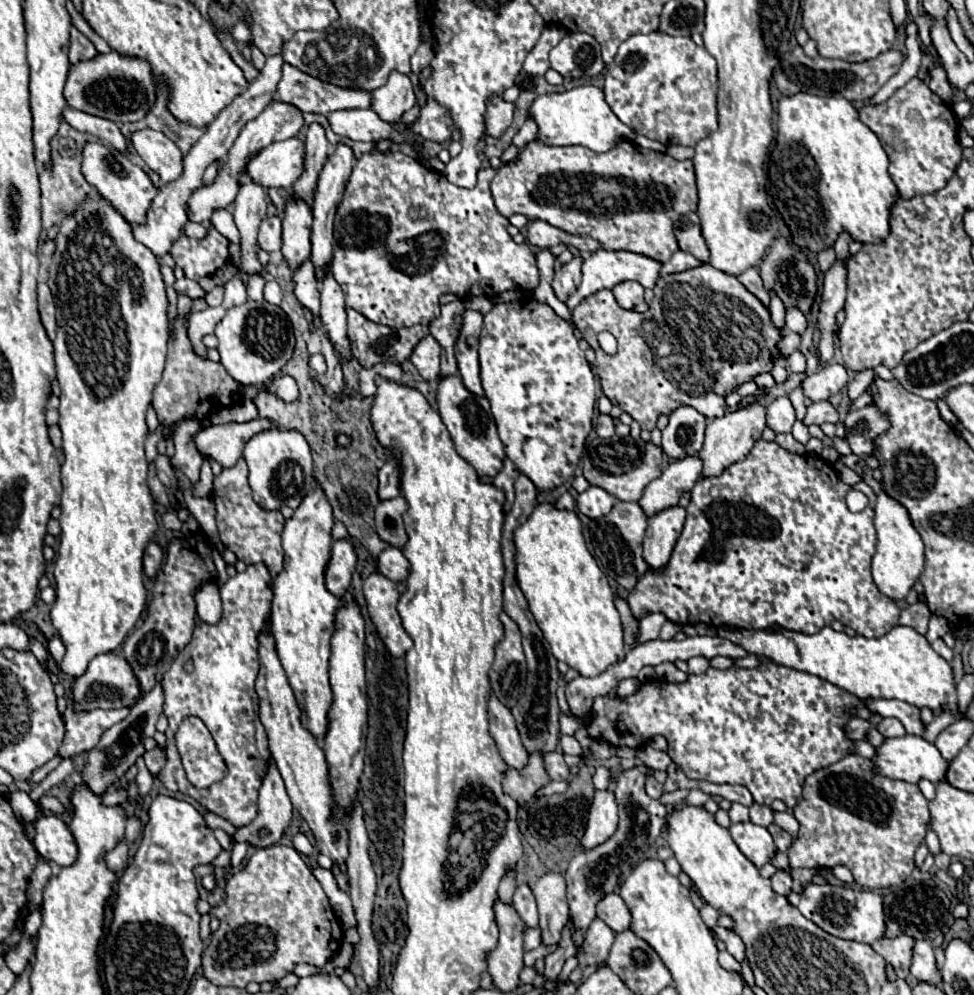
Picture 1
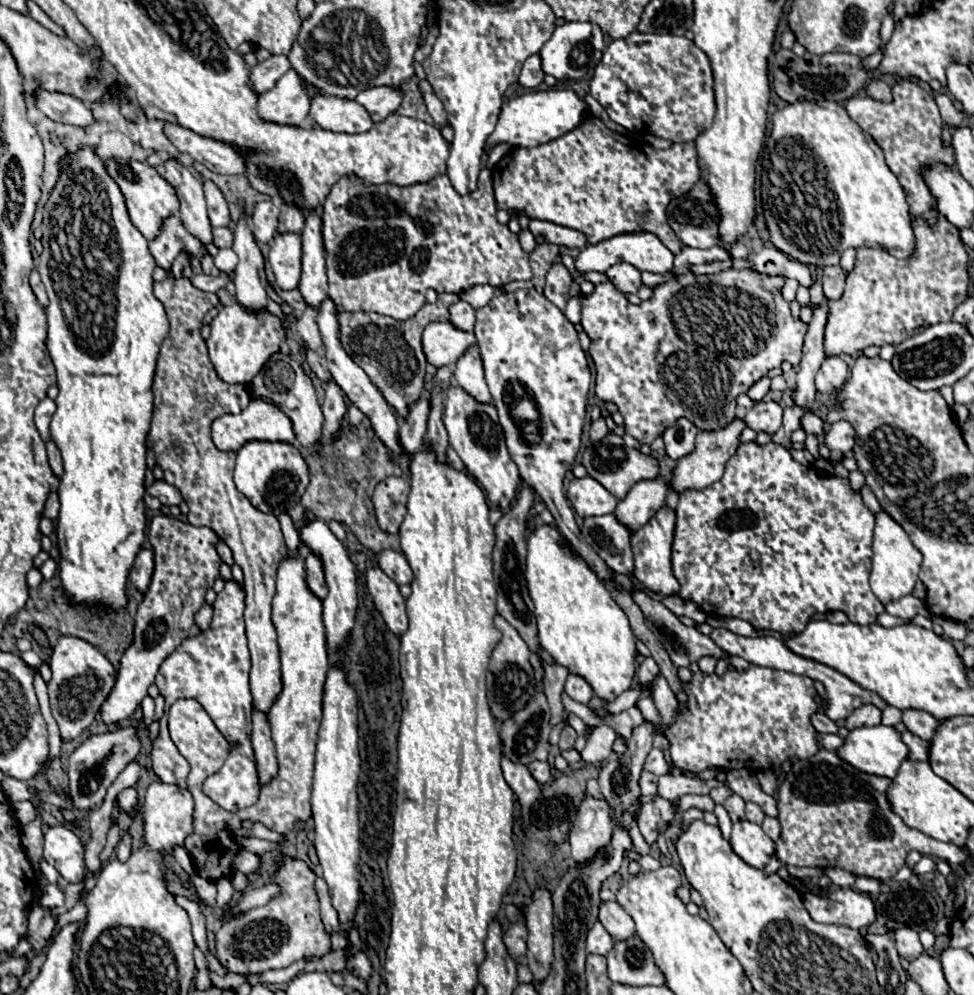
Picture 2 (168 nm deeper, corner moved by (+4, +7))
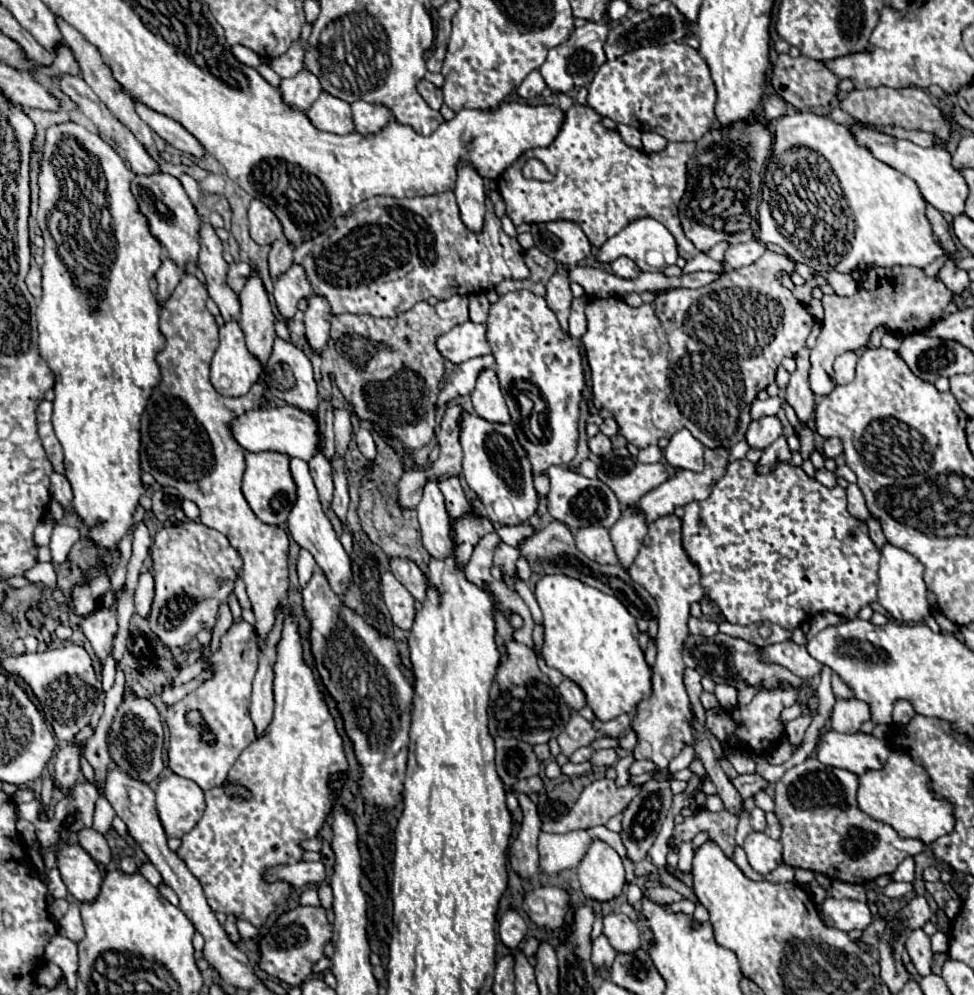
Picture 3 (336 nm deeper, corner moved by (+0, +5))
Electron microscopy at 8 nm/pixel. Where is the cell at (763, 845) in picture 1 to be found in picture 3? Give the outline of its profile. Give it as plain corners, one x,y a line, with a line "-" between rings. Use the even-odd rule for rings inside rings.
749,832
743,850
751,868
759,874
767,874
781,864
781,842
769,838
765,832

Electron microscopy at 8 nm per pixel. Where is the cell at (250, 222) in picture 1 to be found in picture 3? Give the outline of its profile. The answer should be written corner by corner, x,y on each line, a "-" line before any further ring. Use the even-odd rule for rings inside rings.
255,268
251,270
243,290
239,292
239,302
241,302
239,326
245,334
247,348
265,366
271,354
271,346
275,342
275,316
263,280

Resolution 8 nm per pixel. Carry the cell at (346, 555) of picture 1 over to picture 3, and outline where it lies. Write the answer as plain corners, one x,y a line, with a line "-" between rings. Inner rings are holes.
317,570
309,584
303,588
303,606
311,618
311,648
317,664
317,672
339,704
339,712
345,720
345,730
355,746
355,756
363,766
361,794
365,800
379,808
393,808
403,792
407,746
409,746
409,722
411,722
411,698
413,698
413,676
401,666
399,652
391,638
381,638
361,616
343,606
343,602
329,588
327,578

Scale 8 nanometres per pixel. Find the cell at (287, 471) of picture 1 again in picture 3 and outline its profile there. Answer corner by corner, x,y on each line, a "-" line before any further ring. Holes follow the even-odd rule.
247,452
245,454
245,474
243,474
243,496
249,502
251,510
265,524
283,526
289,518
293,502
297,502
297,486
289,474
289,456
281,452

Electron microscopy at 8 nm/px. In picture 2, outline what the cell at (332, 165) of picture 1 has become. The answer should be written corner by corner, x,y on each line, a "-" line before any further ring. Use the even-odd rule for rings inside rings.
313,210
305,218
303,230
303,274
299,292
307,306
319,308
327,298
325,248
321,248
321,210

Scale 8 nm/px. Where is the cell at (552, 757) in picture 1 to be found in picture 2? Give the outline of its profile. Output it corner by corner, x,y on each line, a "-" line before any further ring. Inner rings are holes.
531,762
527,768
529,768
531,776
533,776
539,784
551,782
551,766
549,766
549,762

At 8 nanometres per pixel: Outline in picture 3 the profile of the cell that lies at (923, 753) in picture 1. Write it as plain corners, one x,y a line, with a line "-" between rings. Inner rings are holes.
831,730
821,740
817,760
827,766
845,768
861,776
867,770
881,770
889,754
891,754
889,742
875,738
873,734
867,732
839,734

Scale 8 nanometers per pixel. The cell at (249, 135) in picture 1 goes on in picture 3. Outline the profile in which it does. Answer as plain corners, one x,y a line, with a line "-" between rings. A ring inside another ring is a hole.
301,70
297,76
293,78
285,78
279,84
279,92
283,102
293,108
293,110
301,110
307,112
309,106
317,100
317,96
321,94
321,84
319,80
309,74
307,70

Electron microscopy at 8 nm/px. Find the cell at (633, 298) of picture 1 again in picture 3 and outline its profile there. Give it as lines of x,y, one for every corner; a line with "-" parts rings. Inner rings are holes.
625,256
617,258
617,260
611,264
611,268
613,268
613,274
615,274
615,276
627,278
627,280
633,280
633,278
637,278
637,276
641,274
641,270
637,270
637,264
635,264
631,258
625,258

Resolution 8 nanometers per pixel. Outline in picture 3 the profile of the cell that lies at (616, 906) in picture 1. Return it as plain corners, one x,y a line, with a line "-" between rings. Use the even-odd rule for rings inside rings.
607,914
603,920
603,934
617,952
635,952
639,948
639,928
625,914

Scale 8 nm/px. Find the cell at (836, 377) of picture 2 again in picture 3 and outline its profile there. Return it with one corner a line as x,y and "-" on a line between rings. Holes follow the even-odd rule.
845,352
835,360
833,366
833,382
837,386
849,384
855,376
855,364
857,364
857,354
855,352

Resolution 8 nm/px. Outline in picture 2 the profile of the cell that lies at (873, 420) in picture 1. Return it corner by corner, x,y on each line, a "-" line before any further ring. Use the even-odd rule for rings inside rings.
845,420
837,422
837,424
831,424
827,434
825,434
825,446
829,448
831,452
831,460
833,462
841,462
841,458
853,448
855,444
855,432
853,432
853,426

